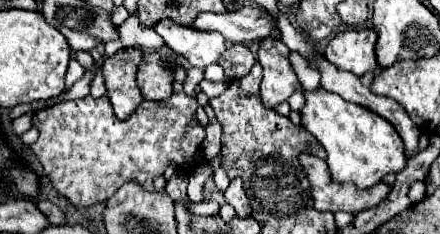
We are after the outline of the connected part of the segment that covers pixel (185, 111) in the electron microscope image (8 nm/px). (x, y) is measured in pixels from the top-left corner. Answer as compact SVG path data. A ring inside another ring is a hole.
M173 93L161 103L143 101L127 119L119 121L105 95L99 99L89 95L37 111L33 125L39 129L39 139L31 149L51 177L53 187L73 205L89 207L109 199L109 195L127 181L143 185L145 181L161 177L171 163L179 169L193 165L193 161L195 167L201 165L205 129L191 125L195 111L195 97Z

